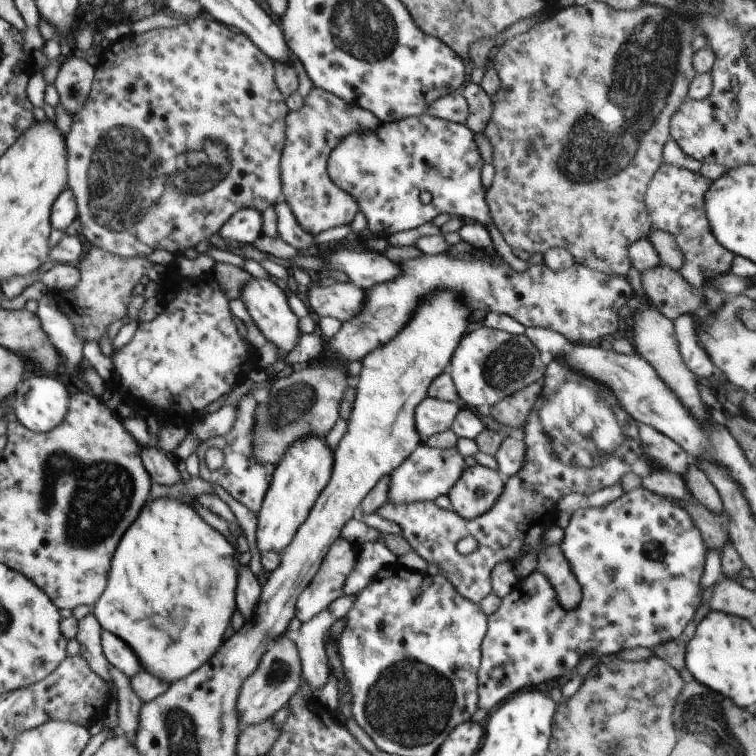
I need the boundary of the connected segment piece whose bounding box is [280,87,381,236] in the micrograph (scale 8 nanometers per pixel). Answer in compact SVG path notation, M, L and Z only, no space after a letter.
M313 87L303 100L302 108L290 111L286 116L286 144L284 144L280 159L282 198L290 206L290 210L294 213L298 224L314 236L318 236L318 234L322 234L322 232L331 228L350 225L359 211L356 200L348 192L338 188L330 178L327 172L328 157L344 136L348 136L352 132L376 130L381 122L369 110L364 110L355 104L348 105L347 102L344 102L342 98L338 98L335 94Z

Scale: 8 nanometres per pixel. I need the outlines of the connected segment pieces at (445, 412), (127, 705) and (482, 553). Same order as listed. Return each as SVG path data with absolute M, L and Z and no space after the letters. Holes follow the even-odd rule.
M424 398L414 410L414 422L422 443L430 436L450 430L461 407L452 401Z
M110 665L110 678L116 686L116 700L118 720L120 720L118 731L126 734L126 738L134 743L136 730L138 730L138 714L143 702L136 696L131 687L131 679L122 674L118 668Z
M554 358L546 365L546 372L542 383L547 390L543 398L538 399L534 409L528 416L528 424L524 428L524 444L526 444L526 458L516 476L505 479L504 492L500 494L498 502L482 516L474 520L462 518L454 510L444 510L435 502L422 501L408 504L384 503L376 514L396 522L402 529L401 534L408 540L414 552L417 552L430 565L438 566L440 574L454 586L460 596L466 600L479 604L486 596L493 592L491 574L493 568L500 562L512 562L514 565L530 550L538 552L538 566L536 571L544 574L556 592L557 600L564 610L578 606L581 598L581 588L568 564L559 545L544 546L542 539L545 532L556 525L560 498L572 493L591 495L603 488L614 486L621 482L622 476L632 472L640 478L646 478L652 473L652 464L642 452L642 437L640 423L636 422L621 406L618 398L610 388L594 380L586 381L586 376L574 372L565 360ZM466 536L472 536L478 541L478 548L472 553L461 555L456 551L456 543Z

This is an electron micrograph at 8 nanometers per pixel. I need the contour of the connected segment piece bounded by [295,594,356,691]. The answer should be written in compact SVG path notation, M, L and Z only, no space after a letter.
M344 594L334 600L326 610L313 616L310 622L302 624L298 630L299 636L295 642L302 662L302 677L313 691L322 689L330 676L329 658L325 649L330 627L336 620L345 618L354 602L356 595Z

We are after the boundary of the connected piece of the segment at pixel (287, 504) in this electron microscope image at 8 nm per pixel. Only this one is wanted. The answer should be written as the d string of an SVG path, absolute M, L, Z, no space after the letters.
M306 436L290 444L280 458L275 459L274 465L268 492L257 514L256 544L261 553L276 552L280 555L292 542L298 528L306 522L310 510L330 482L334 468L334 450L326 444L326 438Z

